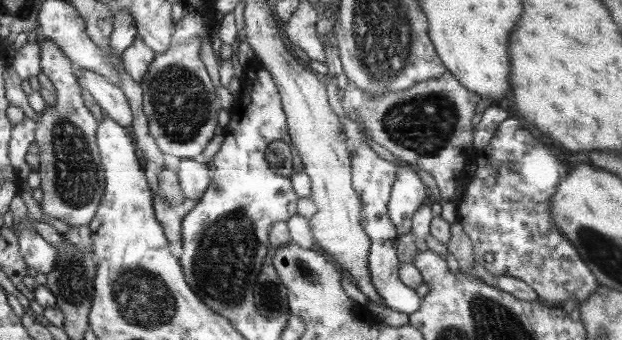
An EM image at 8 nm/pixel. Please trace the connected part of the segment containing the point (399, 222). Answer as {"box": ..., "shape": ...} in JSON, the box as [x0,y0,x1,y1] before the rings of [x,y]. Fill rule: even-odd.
{"box":[388,162,431,235],"shape":[[[405,162],[405,165],[397,170],[397,179],[393,184],[390,201],[388,204],[389,218],[391,222],[397,226],[397,235],[403,235],[403,233],[409,233],[413,226],[413,219],[415,213],[418,213],[419,206],[423,203],[431,201],[429,189],[423,184],[421,178],[411,165]]]}

